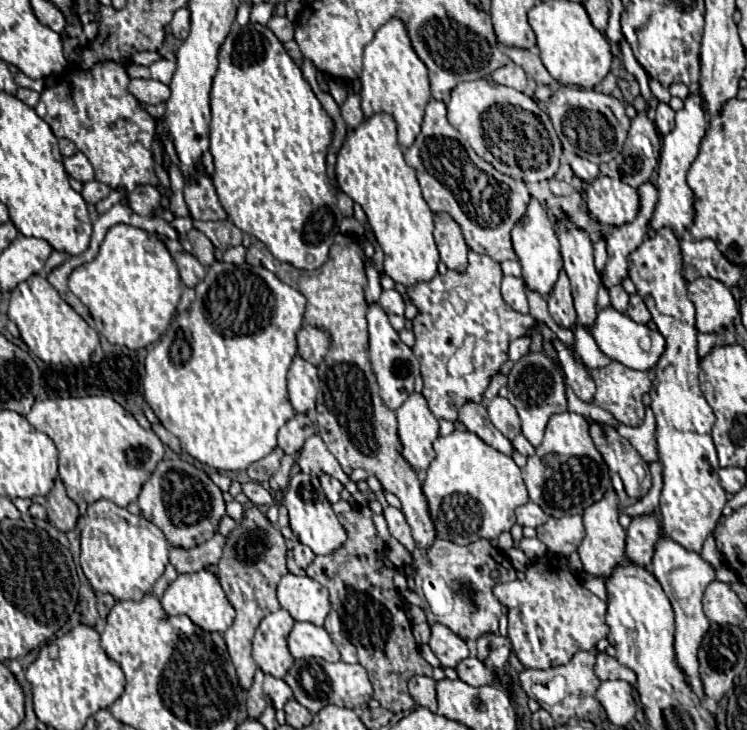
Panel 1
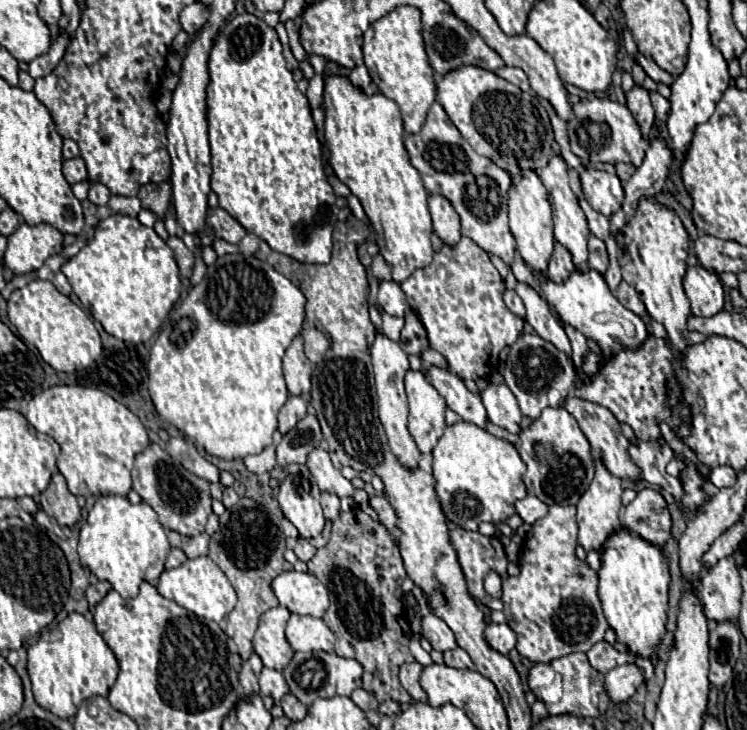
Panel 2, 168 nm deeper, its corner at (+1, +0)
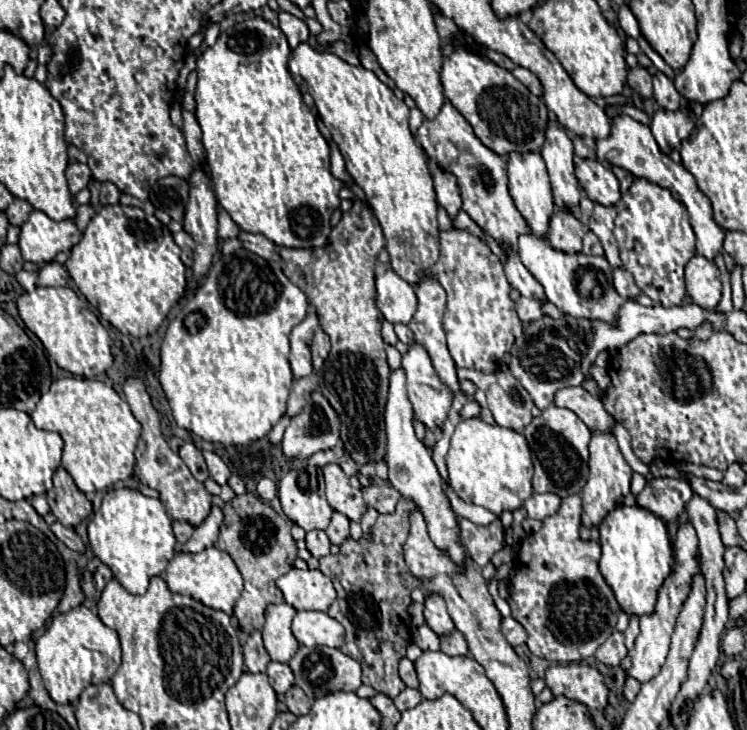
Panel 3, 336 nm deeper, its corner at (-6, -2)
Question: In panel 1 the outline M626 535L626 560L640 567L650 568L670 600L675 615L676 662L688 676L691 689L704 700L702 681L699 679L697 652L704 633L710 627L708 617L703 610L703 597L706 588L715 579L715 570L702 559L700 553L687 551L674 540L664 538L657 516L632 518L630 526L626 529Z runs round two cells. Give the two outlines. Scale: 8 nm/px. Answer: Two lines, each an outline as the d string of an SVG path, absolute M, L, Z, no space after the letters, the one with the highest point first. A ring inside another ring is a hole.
M657 516L632 518L630 526L626 529L626 560L640 567L650 568L654 547L661 534L661 523Z
M661 534L654 547L650 571L662 586L674 610L676 662L688 676L691 689L704 700L702 681L699 679L697 652L704 633L710 627L708 617L703 610L703 597L706 588L715 579L715 570L702 559L700 553L687 551L674 540L664 538L664 534Z

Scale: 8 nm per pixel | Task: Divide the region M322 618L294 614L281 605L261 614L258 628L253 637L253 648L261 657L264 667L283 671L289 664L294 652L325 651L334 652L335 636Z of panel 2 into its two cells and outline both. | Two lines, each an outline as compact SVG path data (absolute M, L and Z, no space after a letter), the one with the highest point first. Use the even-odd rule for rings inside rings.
M278 605L261 614L258 628L253 637L253 648L256 654L261 657L264 667L283 671L285 665L288 665L293 658L294 650L287 642L286 637L286 625L291 613L287 608Z
M294 614L287 621L286 637L294 652L334 652L335 636L322 618Z

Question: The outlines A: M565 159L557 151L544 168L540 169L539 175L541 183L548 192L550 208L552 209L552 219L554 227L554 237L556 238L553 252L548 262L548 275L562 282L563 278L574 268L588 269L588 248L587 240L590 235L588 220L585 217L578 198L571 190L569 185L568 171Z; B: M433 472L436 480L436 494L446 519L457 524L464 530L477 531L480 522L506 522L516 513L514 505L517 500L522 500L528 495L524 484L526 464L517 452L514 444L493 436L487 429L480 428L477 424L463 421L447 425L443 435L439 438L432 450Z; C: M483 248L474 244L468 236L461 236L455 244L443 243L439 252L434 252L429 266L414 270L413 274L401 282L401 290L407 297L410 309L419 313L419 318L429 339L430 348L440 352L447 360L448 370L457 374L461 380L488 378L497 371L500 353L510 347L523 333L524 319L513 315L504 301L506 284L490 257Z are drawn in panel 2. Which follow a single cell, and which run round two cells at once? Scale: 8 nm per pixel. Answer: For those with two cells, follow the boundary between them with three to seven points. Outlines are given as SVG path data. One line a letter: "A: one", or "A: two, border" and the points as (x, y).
A: two, border (556, 241), (559, 241), (568, 250), (576, 267)
B: one
C: one

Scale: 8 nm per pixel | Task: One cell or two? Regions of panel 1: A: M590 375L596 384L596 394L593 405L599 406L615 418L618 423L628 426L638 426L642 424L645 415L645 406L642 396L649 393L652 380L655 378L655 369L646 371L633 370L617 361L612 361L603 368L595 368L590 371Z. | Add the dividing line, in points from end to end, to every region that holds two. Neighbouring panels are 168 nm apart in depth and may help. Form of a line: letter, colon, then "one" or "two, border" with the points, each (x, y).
A: one

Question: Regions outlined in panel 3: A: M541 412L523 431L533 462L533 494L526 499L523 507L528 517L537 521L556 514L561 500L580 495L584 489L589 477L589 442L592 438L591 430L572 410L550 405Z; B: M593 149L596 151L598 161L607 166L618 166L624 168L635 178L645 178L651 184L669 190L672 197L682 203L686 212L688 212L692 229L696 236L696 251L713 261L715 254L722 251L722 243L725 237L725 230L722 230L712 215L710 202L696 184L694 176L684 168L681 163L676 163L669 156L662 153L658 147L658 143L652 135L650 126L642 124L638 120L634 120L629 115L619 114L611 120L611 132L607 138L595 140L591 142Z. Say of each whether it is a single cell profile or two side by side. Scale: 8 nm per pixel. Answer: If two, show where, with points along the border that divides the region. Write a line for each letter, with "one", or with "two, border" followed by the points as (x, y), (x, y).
A: two, border (533, 493), (549, 491), (555, 493), (561, 499)
B: one

